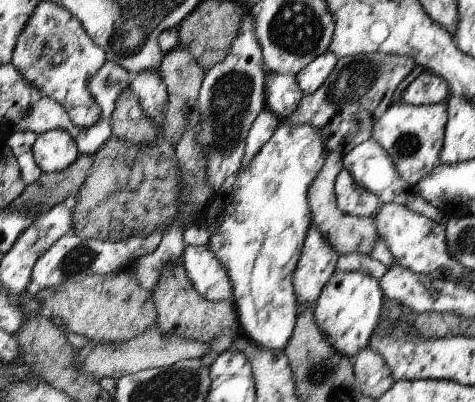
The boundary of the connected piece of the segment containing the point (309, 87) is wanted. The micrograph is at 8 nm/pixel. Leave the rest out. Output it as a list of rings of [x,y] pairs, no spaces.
[[[331,50],[321,54],[312,64],[296,75],[304,95],[313,95],[315,90],[329,78],[339,62],[339,58]]]

